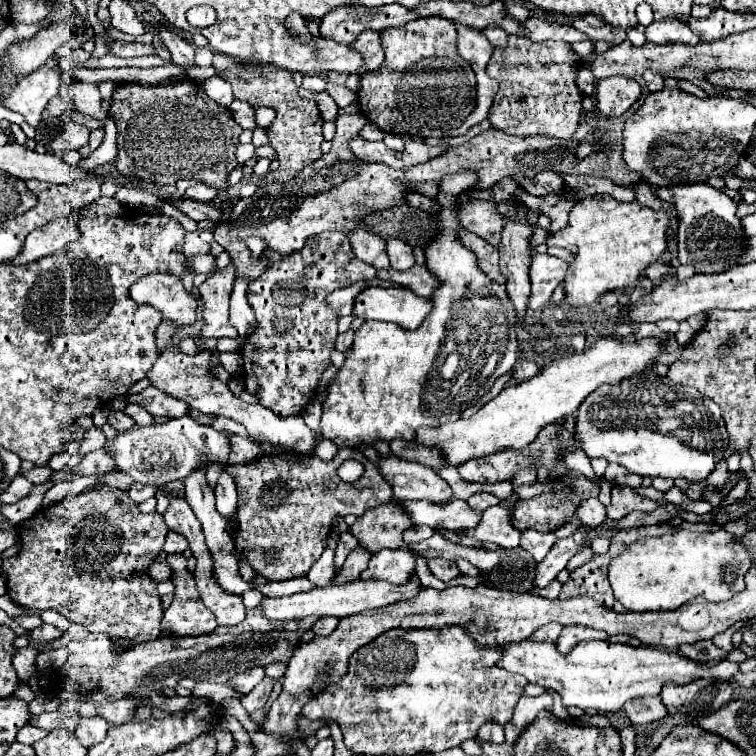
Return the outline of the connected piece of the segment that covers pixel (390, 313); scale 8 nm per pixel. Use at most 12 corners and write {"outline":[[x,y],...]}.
{"outline":[[370,286],[354,316],[416,330],[432,300],[408,288]]}

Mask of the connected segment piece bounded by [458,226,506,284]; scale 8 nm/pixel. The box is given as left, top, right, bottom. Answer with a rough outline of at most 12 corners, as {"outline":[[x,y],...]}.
{"outline":[[462,228],[458,238],[476,254],[478,268],[488,278],[504,284],[498,270],[498,250]]}

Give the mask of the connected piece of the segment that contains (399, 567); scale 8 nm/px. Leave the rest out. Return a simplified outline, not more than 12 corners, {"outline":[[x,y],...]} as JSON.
{"outline":[[406,546],[374,554],[360,578],[408,582],[414,556]]}

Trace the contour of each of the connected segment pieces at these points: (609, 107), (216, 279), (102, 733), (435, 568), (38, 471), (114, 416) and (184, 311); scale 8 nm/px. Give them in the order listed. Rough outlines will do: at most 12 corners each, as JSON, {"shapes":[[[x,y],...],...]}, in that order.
{"shapes":[[[626,76],[596,84],[602,118],[622,116],[638,98],[640,86]],[[234,262],[200,286],[202,338],[238,338],[230,324]],[[102,716],[82,718],[78,740],[82,746],[106,738],[108,722]],[[430,558],[430,572],[444,582],[460,576],[454,562]],[[32,468],[24,476],[34,484],[44,484],[52,478],[54,470]],[[110,412],[108,422],[126,432],[134,428],[134,418],[126,412]],[[150,274],[130,286],[138,304],[162,320],[192,326],[196,300],[170,274]]]}

